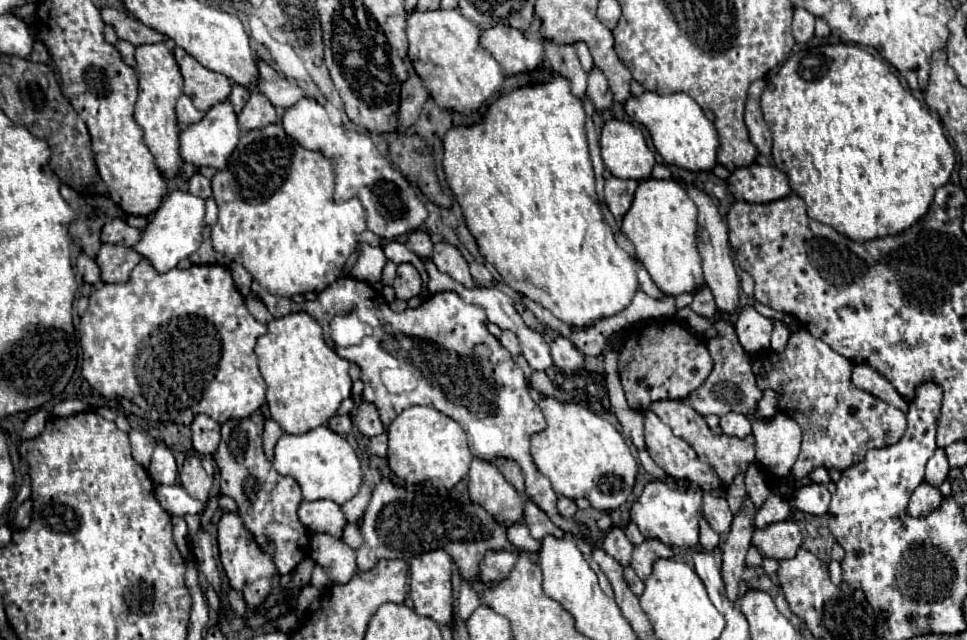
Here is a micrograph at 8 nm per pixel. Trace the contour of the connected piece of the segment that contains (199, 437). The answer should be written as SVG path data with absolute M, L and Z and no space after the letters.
M197 415L191 423L191 433L193 433L193 447L201 455L215 453L221 435L219 435L219 423L213 421L211 417Z

